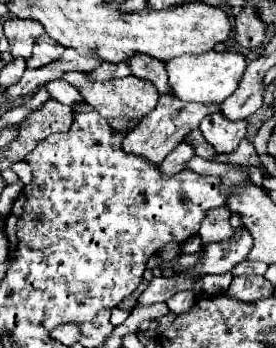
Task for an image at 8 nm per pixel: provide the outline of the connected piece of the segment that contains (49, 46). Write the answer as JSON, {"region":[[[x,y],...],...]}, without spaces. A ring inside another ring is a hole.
{"region":[[[48,34],[40,36],[40,40],[36,40],[36,48],[28,60],[28,68],[30,70],[36,70],[36,68],[42,68],[54,60],[58,60],[64,52],[64,46],[62,44],[56,44],[56,40],[52,40]]]}

